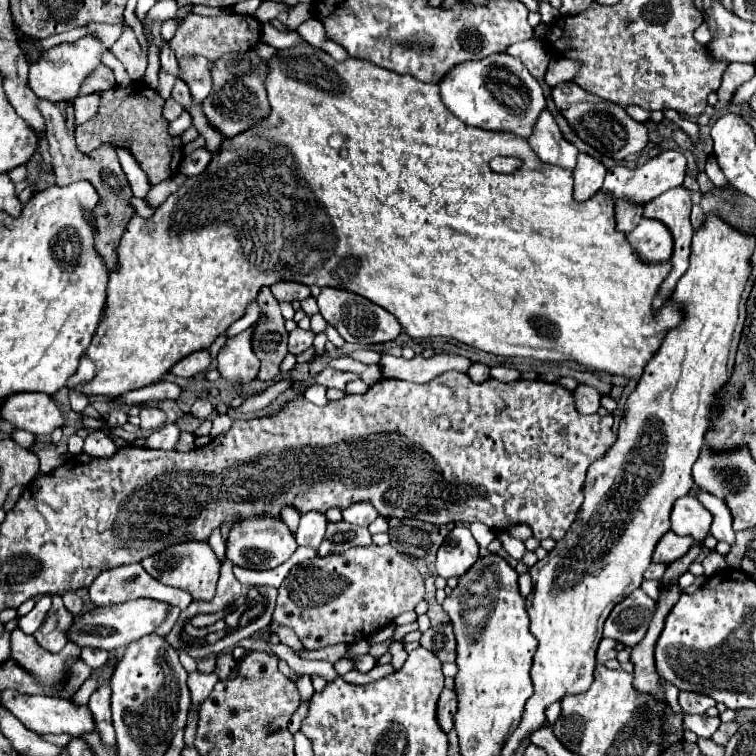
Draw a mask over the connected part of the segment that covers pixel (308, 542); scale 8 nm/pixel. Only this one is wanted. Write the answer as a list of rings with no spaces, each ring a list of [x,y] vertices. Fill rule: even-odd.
[[[309,511],[309,513],[301,515],[299,529],[297,529],[297,535],[295,535],[297,545],[317,549],[317,545],[321,545],[323,537],[325,537],[325,529],[327,529],[327,517],[323,513]]]

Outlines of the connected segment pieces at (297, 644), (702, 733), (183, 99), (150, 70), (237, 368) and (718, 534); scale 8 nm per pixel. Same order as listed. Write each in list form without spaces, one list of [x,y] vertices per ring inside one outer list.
[[[273,623],[271,625],[271,631],[275,631],[277,635],[279,635],[279,639],[281,639],[281,643],[285,643],[285,645],[289,645],[293,651],[303,651],[305,647],[301,645],[301,641],[297,639],[297,635],[291,631],[291,629],[287,629],[287,627],[281,627],[281,625],[277,625],[277,623]]]
[[[687,715],[683,719],[683,727],[697,733],[699,737],[711,737],[721,725],[719,717],[709,717],[709,715]]]
[[[177,79],[175,87],[173,87],[171,97],[173,97],[175,101],[179,101],[185,109],[187,109],[187,107],[191,107],[191,105],[195,105],[195,103],[193,103],[193,97],[191,97],[191,91],[189,91],[189,87],[187,87],[187,83],[185,83],[185,81],[181,81],[181,79]]]
[[[149,35],[149,65],[147,65],[147,71],[145,71],[145,83],[147,83],[151,89],[157,89],[157,85],[159,85],[157,73],[159,73],[159,51],[157,51],[157,47],[153,45],[153,39],[151,39],[151,35]]]
[[[255,325],[245,329],[243,333],[229,337],[227,343],[221,347],[217,361],[219,361],[219,373],[227,381],[251,381],[257,377],[259,371],[259,359],[253,353],[251,337],[253,337]]]
[[[693,487],[691,493],[693,493],[693,497],[697,497],[697,499],[701,501],[701,505],[705,505],[705,507],[713,513],[713,517],[715,517],[711,535],[713,535],[717,541],[727,541],[729,545],[733,545],[733,543],[735,543],[735,531],[733,531],[733,527],[731,527],[731,513],[729,513],[725,501],[721,503],[717,497],[707,495],[705,491],[701,491],[701,489],[697,489],[697,487]]]

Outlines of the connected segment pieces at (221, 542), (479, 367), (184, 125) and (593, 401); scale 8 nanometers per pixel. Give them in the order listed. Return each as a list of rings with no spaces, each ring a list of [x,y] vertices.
[[[217,529],[217,531],[213,531],[213,535],[209,537],[209,545],[213,547],[213,551],[215,551],[217,559],[222,563],[226,556],[226,542],[225,539],[221,537],[219,529]]]
[[[473,363],[473,367],[467,371],[467,375],[469,375],[475,383],[483,383],[483,381],[487,381],[487,379],[491,377],[489,371],[491,371],[491,367],[487,367],[487,365],[483,365],[483,363]]]
[[[183,111],[183,113],[181,113],[181,117],[177,117],[177,119],[171,123],[173,135],[183,133],[183,131],[185,131],[185,129],[189,129],[191,125],[193,125],[193,121],[191,121],[191,113],[189,113],[189,111]]]
[[[577,385],[575,389],[575,407],[581,415],[591,415],[597,413],[599,409],[601,395],[589,387],[589,385]]]

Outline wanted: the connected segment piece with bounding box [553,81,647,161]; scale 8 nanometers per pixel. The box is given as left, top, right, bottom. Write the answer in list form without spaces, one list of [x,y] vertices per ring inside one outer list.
[[[569,81],[569,83],[559,83],[553,89],[553,101],[557,103],[559,111],[565,115],[565,119],[569,121],[569,125],[575,129],[575,133],[589,143],[591,147],[595,147],[599,153],[611,157],[611,159],[625,159],[633,153],[639,153],[645,145],[647,145],[647,129],[643,123],[633,121],[623,107],[609,103],[597,95],[587,93],[585,89],[577,87],[577,83]]]

